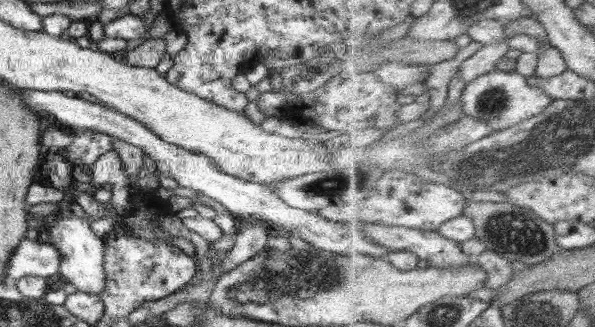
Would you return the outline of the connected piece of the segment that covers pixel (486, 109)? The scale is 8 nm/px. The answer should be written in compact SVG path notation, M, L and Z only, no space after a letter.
M494 70L467 83L463 94L465 115L485 120L497 128L497 131L518 126L521 122L541 115L554 102L554 98L545 93L545 89L533 85L532 79L516 71Z

